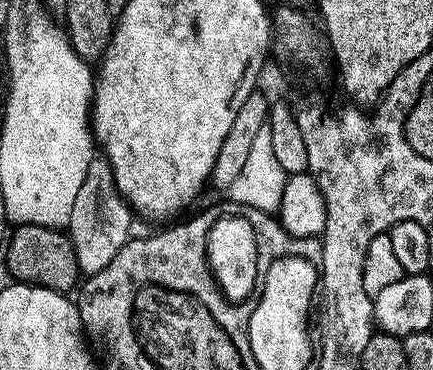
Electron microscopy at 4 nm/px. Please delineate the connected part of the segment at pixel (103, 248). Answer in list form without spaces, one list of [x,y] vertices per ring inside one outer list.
[[[97,157],[89,165],[89,174],[85,177],[80,192],[77,193],[77,201],[73,201],[71,220],[66,225],[80,272],[84,276],[90,277],[101,273],[101,269],[105,269],[105,265],[109,265],[109,261],[117,257],[119,250],[132,238],[131,218],[133,212],[127,200],[115,187],[111,166],[107,164],[106,159]]]

